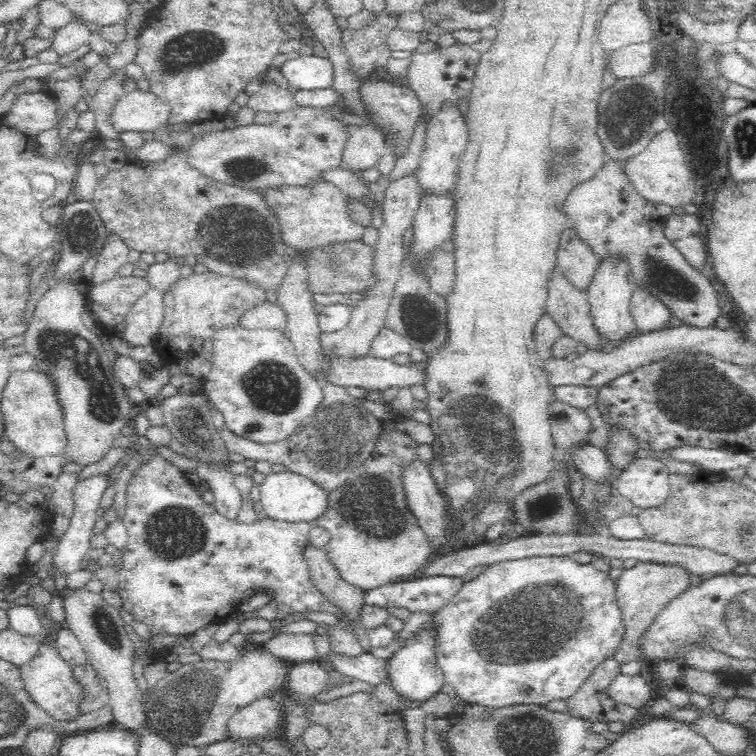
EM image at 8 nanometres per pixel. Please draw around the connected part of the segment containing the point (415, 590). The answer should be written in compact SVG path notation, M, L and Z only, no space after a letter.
M429 576L413 581L390 583L367 590L366 604L393 610L404 607L411 612L435 613L448 602L464 584L462 577Z

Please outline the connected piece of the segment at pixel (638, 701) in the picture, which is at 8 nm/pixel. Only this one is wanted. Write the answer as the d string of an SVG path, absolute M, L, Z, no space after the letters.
M621 674L610 683L608 694L616 702L639 709L644 708L652 698L652 688L640 674Z

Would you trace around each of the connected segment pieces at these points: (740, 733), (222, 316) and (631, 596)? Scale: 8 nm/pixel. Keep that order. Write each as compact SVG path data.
M698 711L698 716L694 720L685 721L684 724L690 731L702 736L717 753L738 754L746 746L746 730L742 726L725 721L708 711Z
M216 272L192 273L180 280L164 295L163 322L159 336L154 343L165 359L164 364L174 364L193 354L191 342L196 336L210 339L212 334L226 326L236 324L252 306L265 298L265 288L248 279L234 278Z
M640 561L634 567L623 570L618 579L617 597L627 631L624 644L616 651L613 658L620 664L626 664L626 662L640 661L644 658L642 638L644 638L646 629L670 602L689 591L698 580L683 564Z

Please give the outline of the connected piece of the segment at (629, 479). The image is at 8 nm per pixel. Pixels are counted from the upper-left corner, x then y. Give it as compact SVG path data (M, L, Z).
M637 458L620 476L617 492L634 507L644 510L666 504L671 492L669 469L665 461Z

